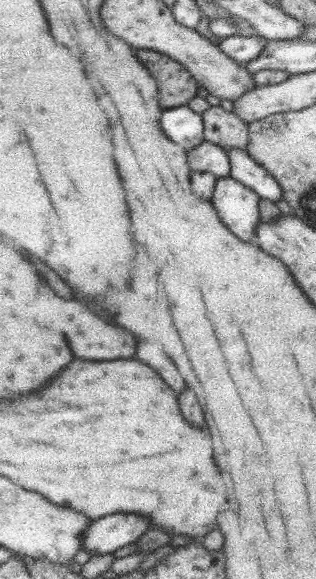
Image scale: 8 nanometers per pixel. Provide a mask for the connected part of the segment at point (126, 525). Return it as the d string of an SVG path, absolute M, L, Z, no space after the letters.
M131 513L109 514L92 520L92 522L89 522L89 525L90 526L87 526L86 531L83 532L80 549L85 549L90 555L112 553L116 549L132 544L147 528L150 527L150 523L148 523L146 517Z

